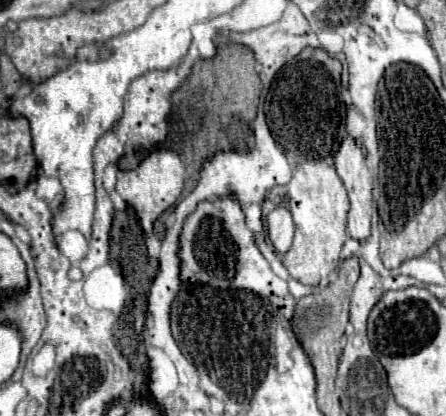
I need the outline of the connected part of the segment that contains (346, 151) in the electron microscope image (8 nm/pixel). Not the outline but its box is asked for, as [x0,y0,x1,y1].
[334,136,372,240]

